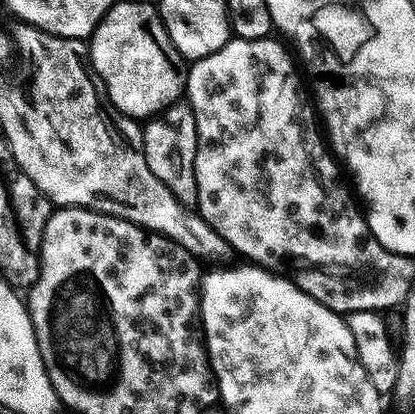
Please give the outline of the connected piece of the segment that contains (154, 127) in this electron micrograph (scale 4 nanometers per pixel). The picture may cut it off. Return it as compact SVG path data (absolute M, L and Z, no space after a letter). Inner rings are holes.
M185 102L167 107L160 118L148 121L143 131L143 151L146 164L157 180L173 193L174 198L183 206L194 207L197 198L196 182L196 118Z

